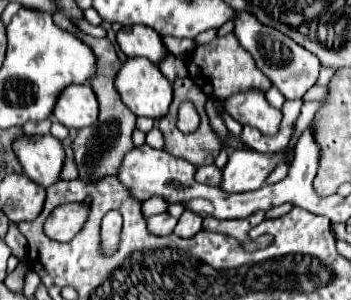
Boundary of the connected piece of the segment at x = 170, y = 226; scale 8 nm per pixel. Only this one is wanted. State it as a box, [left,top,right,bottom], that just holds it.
[148,213,176,235]

